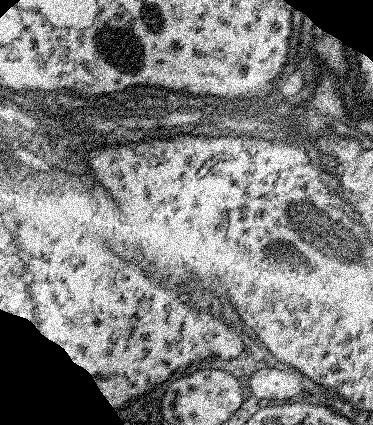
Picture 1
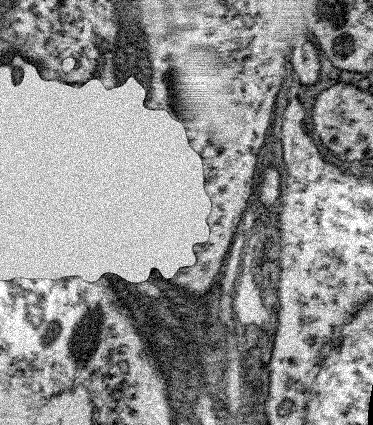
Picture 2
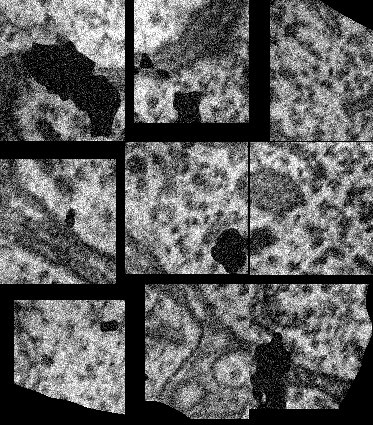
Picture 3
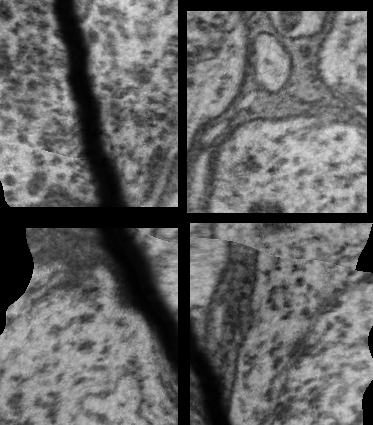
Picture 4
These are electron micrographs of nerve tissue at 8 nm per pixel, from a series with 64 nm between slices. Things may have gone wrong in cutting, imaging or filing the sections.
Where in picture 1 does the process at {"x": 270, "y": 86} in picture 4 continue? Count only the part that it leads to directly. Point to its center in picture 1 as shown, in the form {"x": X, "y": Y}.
{"x": 267, "y": 384}

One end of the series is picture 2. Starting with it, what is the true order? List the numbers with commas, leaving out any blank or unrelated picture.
2, 1, 3, 4

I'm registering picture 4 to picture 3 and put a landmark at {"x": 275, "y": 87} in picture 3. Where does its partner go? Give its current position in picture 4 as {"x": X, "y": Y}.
{"x": 41, "y": 132}

